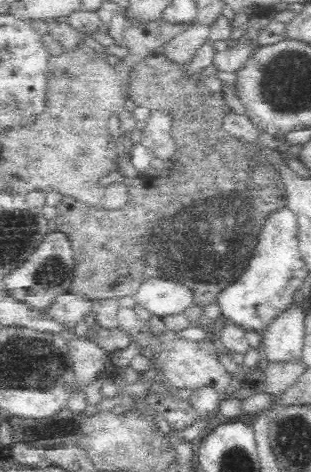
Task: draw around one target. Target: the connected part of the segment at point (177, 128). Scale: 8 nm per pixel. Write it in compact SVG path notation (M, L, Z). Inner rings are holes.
M156 53L139 61L129 73L129 80L130 106L148 107L148 109L152 111L166 112L168 116L170 116L171 136L176 144L176 153L172 159L173 169L169 171L167 177L164 178L162 176L147 178L143 175L129 178L122 176L122 174L117 171L109 173L102 179L101 183L103 186L116 182L125 183L128 186L129 203L126 207L118 210L99 208L98 206L91 207L72 196L61 197L60 202L55 206L57 212L55 222L57 226L56 231L66 235L72 251L73 275L70 286L68 287L68 293L70 295L76 295L77 297L86 298L86 300L90 302L90 305L92 305L94 301L100 301L100 299L118 300L119 298L133 295L143 281L148 278L149 271L153 277L171 280L185 286L193 295L193 303L197 304L198 307L204 308L209 303L214 302L216 295L218 295L220 291L223 291L226 287L230 287L230 285L242 275L243 270L247 267L246 265L252 256L256 239L259 235L259 229L265 219L274 211L287 208L287 195L283 177L280 177L280 175L274 171L274 166L264 159L262 153L242 146L242 144L238 142L238 139L228 136L228 134L220 130L220 126L218 126L218 123L220 123L220 115L222 115L222 111L226 111L226 109L229 108L224 102L221 102L222 93L210 93L203 82L199 80L198 76L187 75L187 78L182 78L182 76L180 76L180 70L178 70L178 64L169 60L164 53ZM121 269L122 275L118 275L116 272Z

